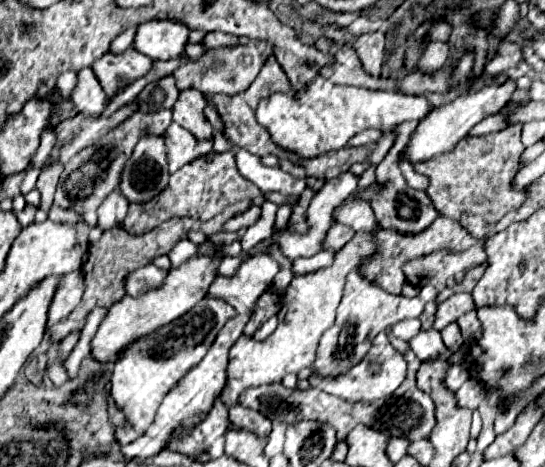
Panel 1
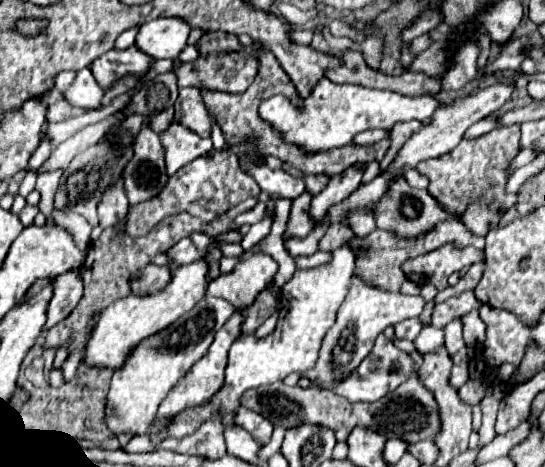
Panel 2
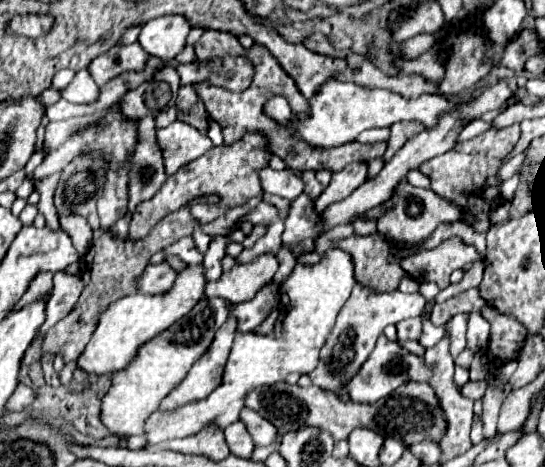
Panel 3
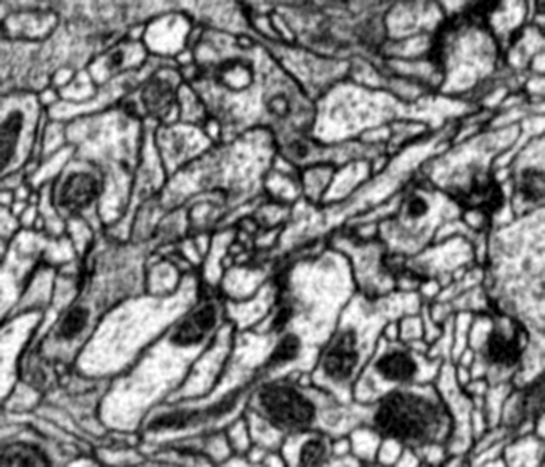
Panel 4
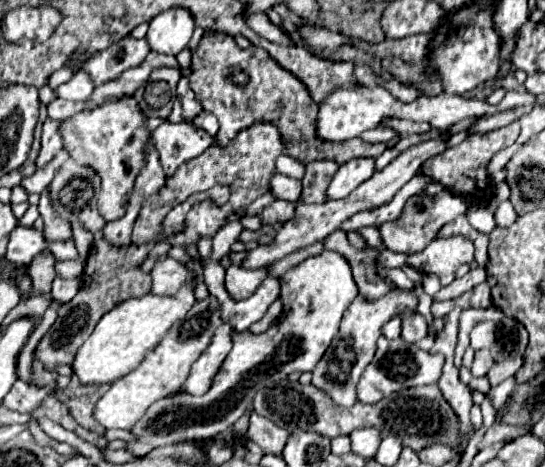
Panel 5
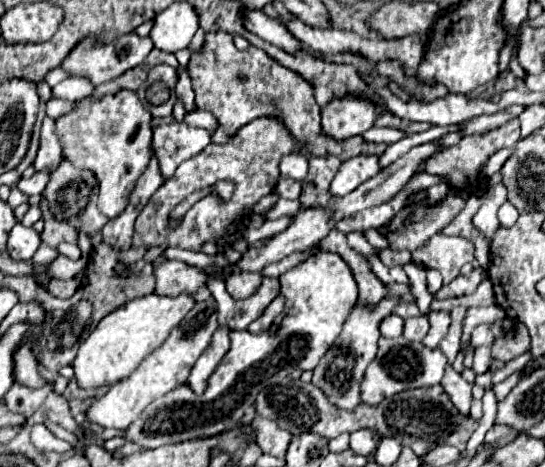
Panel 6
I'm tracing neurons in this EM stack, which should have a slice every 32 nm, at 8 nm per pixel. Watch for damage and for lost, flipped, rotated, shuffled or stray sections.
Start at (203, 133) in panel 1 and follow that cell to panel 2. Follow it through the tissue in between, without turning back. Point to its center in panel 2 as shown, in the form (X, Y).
(191, 112)

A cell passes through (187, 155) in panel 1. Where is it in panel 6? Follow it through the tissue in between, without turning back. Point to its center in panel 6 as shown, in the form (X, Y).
(174, 145)

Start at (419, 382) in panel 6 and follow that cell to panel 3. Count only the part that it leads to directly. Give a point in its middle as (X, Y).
(391, 365)

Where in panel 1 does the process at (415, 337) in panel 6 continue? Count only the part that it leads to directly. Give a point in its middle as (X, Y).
(408, 330)

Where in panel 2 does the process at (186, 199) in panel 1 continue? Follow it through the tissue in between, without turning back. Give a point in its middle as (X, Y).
(207, 187)

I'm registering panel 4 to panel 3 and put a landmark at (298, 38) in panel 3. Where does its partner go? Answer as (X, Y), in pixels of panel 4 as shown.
(298, 38)

